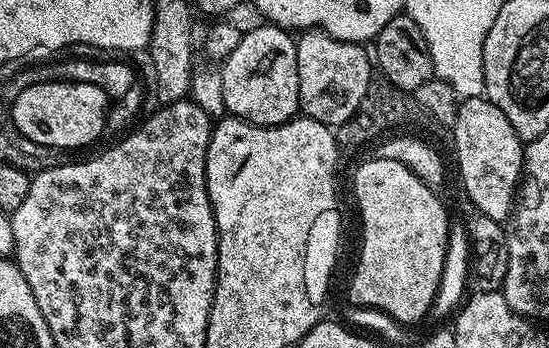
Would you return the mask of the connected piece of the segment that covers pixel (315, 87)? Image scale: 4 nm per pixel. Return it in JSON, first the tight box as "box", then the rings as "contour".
{"box":[297,29,372,127],"contour":[[[321,29],[303,32],[297,38],[298,107],[305,116],[320,122],[322,125],[337,127],[354,114],[356,107],[360,107],[360,99],[364,99],[364,91],[368,91],[368,83],[372,80],[372,57],[367,50],[365,53],[362,49],[365,48],[357,41],[341,41],[322,32]]]}

